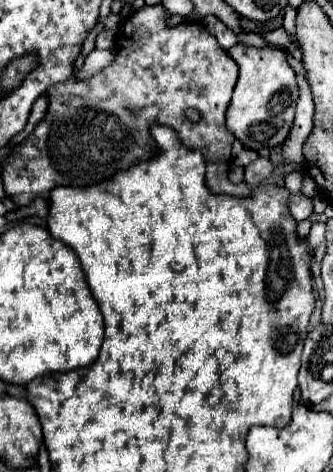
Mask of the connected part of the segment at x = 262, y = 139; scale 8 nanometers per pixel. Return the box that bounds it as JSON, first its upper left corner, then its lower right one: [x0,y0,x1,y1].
[227,44,299,150]

